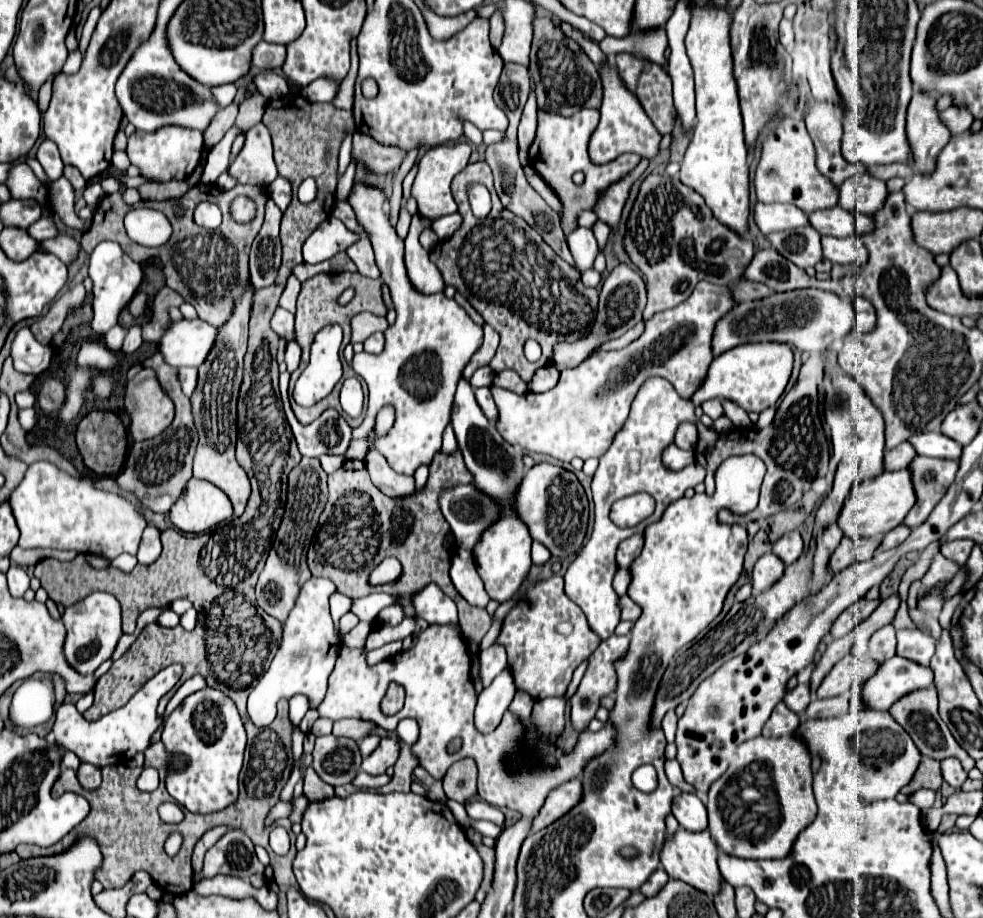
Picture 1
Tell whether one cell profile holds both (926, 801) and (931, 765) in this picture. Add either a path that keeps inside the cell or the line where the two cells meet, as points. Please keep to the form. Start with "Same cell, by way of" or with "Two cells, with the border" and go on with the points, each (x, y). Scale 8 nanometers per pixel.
Two cells, with the border (909, 797), (910, 794), (914, 794), (914, 792), (917, 792), (921, 789), (930, 789), (933, 790), (935, 793)

